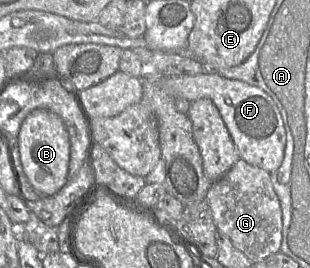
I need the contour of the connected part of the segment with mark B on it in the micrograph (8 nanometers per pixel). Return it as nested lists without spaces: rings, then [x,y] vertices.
[[[36,109],[25,117],[18,135],[18,154],[29,191],[34,189],[39,196],[53,196],[66,184],[70,141],[67,129],[57,114],[45,109]]]

